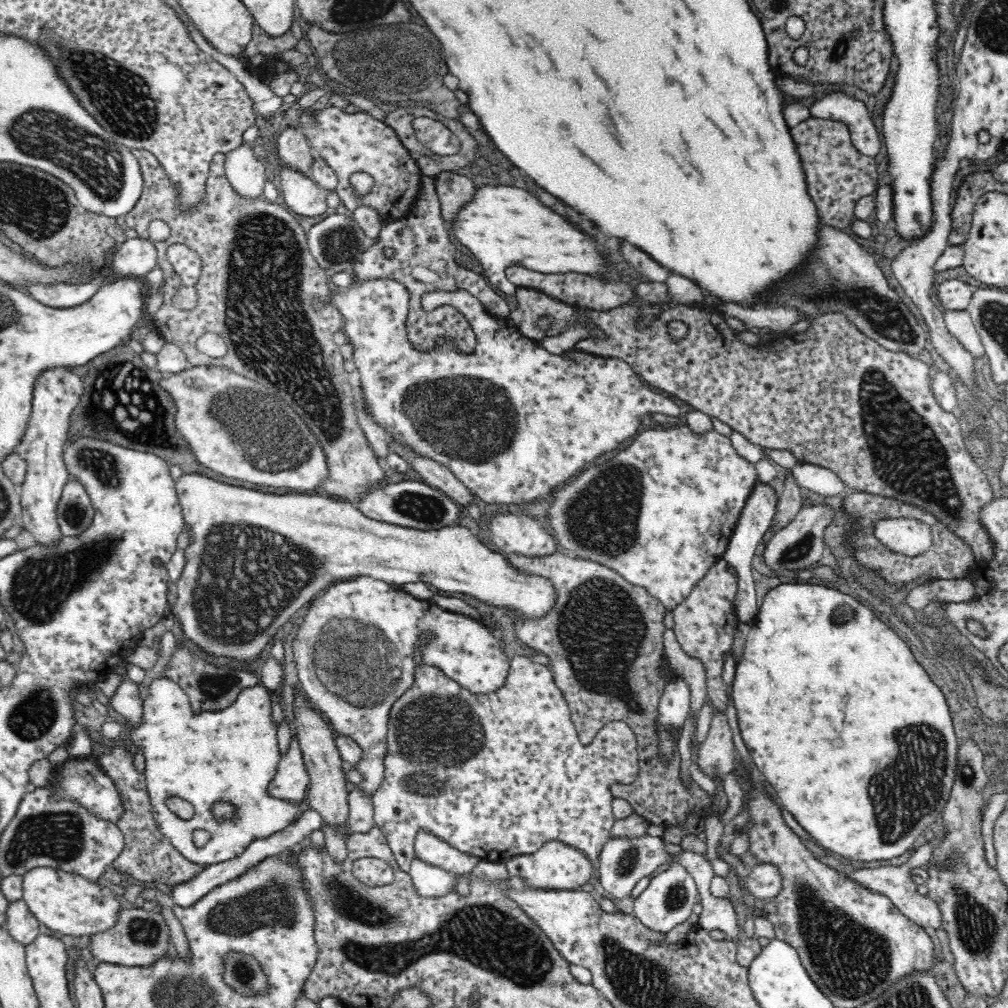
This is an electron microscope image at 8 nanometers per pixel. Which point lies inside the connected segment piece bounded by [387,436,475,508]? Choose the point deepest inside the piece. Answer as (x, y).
(432, 472)

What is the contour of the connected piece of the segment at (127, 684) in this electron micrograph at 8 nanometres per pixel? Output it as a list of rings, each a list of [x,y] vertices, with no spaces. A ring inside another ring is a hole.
[[[129,678],[122,682],[119,687],[116,688],[114,694],[108,697],[108,706],[112,706],[112,709],[114,709],[120,717],[128,719],[130,727],[140,724],[140,718],[142,718],[144,708],[138,683],[134,683],[134,681],[131,681]]]

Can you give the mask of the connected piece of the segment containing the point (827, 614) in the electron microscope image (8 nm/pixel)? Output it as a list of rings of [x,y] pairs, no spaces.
[[[781,583],[770,588],[760,602],[747,636],[742,658],[736,666],[731,696],[738,710],[740,732],[746,742],[748,754],[754,760],[758,772],[764,776],[764,780],[774,788],[778,796],[776,801],[812,835],[816,844],[851,861],[892,860],[904,854],[908,848],[914,849],[924,832],[928,828],[938,826],[942,818],[942,809],[950,796],[956,776],[956,736],[940,688],[930,682],[922,666],[914,660],[910,648],[890,627],[883,621],[880,622],[872,610],[858,602],[852,604],[852,596],[838,592],[832,586],[814,583]]]

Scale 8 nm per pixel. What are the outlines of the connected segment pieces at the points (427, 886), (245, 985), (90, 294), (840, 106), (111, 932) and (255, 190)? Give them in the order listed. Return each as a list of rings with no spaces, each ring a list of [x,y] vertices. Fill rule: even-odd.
[[[419,858],[411,862],[409,875],[416,894],[420,898],[440,898],[457,889],[459,880],[455,873],[442,870],[437,866],[430,866]]]
[[[230,954],[226,961],[225,980],[228,985],[240,993],[263,993],[266,986],[266,975],[260,963],[246,954]]]
[[[92,281],[90,284],[29,285],[30,297],[54,308],[76,308],[94,297],[106,281]]]
[[[848,89],[835,91],[818,99],[811,108],[811,114],[844,123],[849,130],[851,143],[862,154],[874,157],[880,152],[880,134],[861,96]]]
[[[141,908],[120,909],[114,924],[106,930],[89,936],[88,948],[98,962],[119,964],[119,966],[146,966],[163,957],[168,948],[170,931],[160,913],[148,912]]]
[[[243,142],[232,152],[225,153],[225,175],[234,192],[242,198],[263,197],[266,170],[254,156],[252,144]]]

